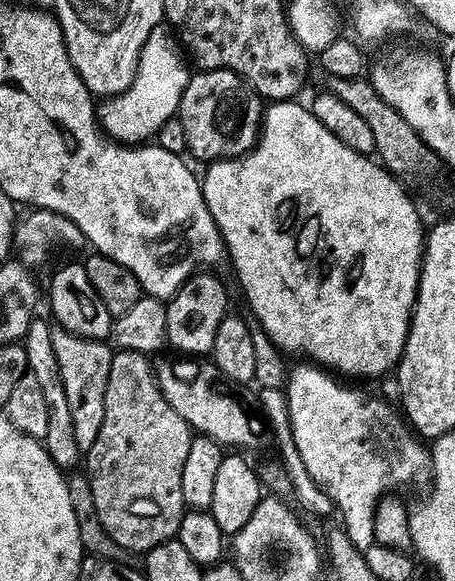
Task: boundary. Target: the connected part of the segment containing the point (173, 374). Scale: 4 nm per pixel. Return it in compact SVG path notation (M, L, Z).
M176 360L180 362L156 362L154 369L160 391L166 396L166 400L186 420L197 435L209 438L218 443L222 448L231 448L236 452L244 452L247 446L256 446L260 438L248 419L248 414L228 394L216 390L212 383L212 377L217 377L218 371L215 365L207 364L200 360Z

